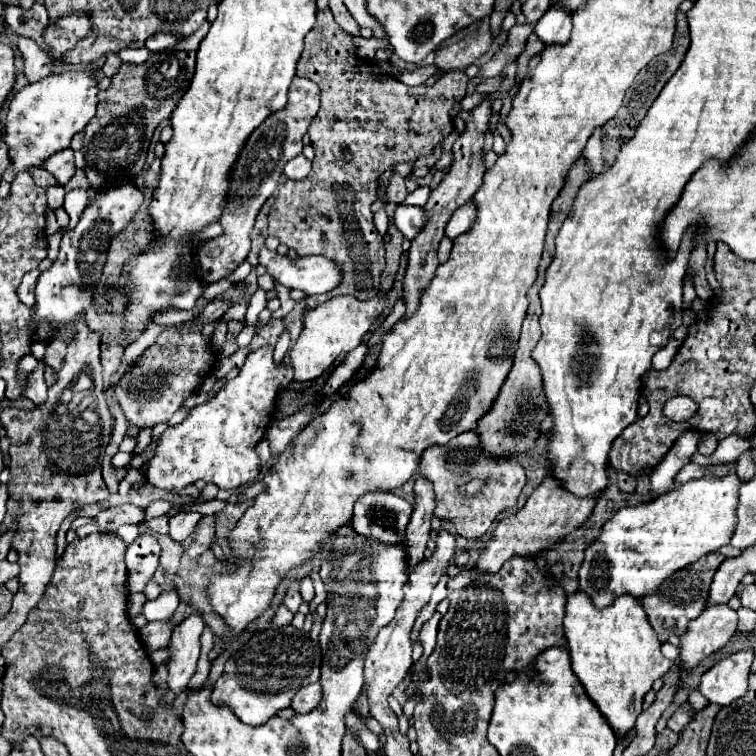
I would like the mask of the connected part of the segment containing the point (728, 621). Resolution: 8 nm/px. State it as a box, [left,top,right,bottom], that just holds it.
[678,606,738,674]

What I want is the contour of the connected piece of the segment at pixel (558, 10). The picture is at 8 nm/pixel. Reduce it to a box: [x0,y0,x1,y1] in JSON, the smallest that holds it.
[536,2,572,44]

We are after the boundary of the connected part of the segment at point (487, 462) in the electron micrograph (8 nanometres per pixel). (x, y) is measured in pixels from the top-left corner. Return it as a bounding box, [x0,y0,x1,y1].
[420,430,526,538]

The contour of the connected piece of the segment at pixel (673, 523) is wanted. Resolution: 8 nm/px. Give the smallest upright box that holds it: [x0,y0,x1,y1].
[578,472,742,610]

